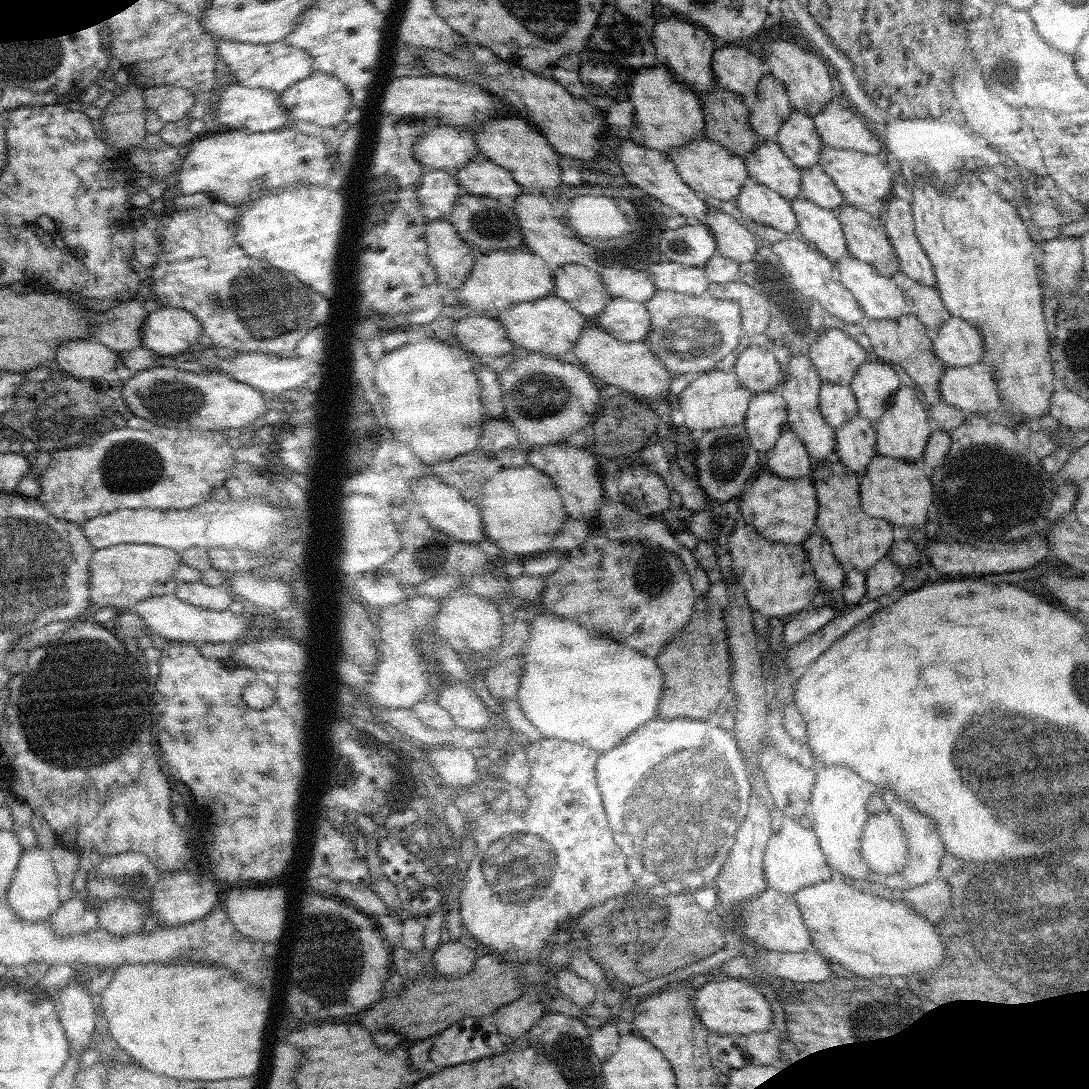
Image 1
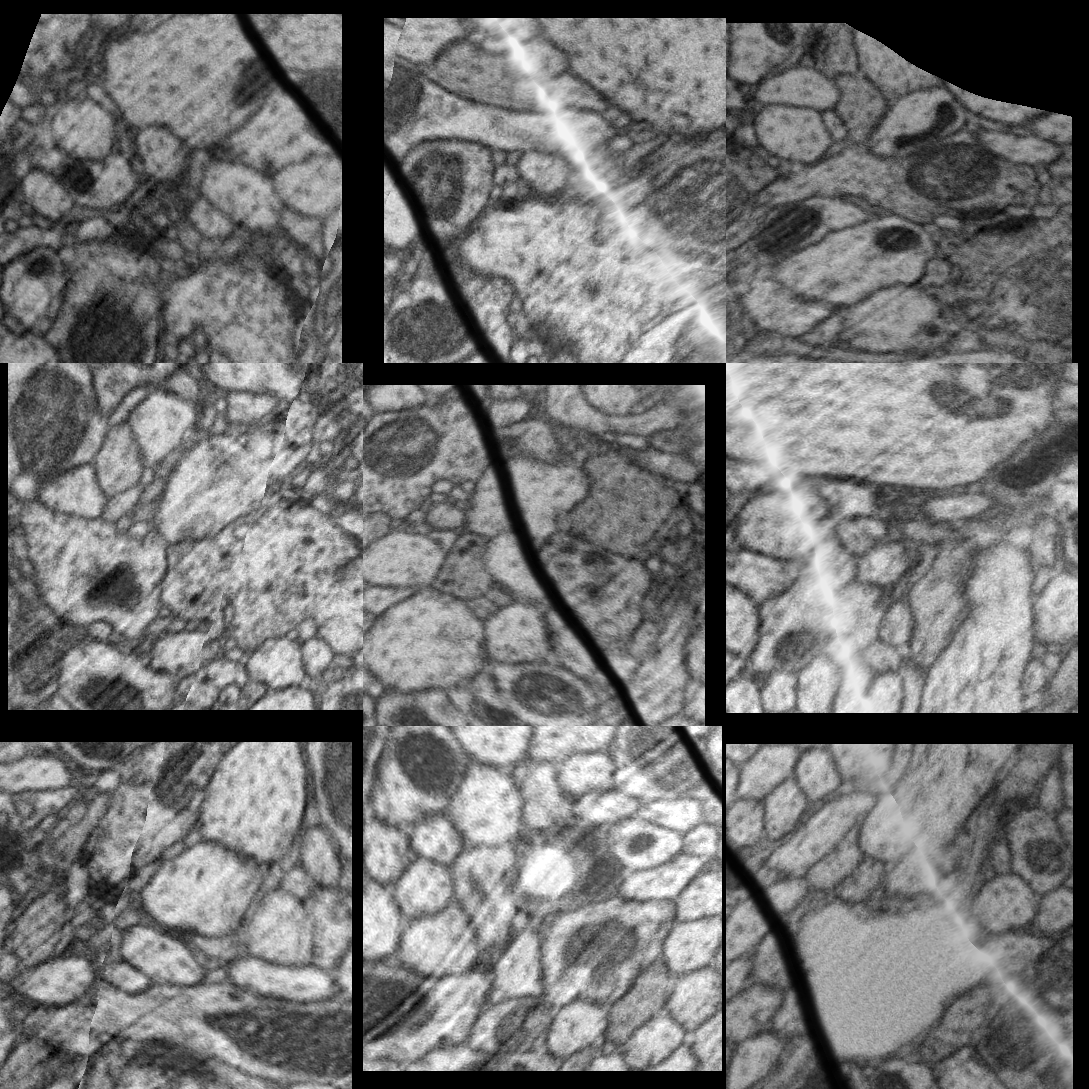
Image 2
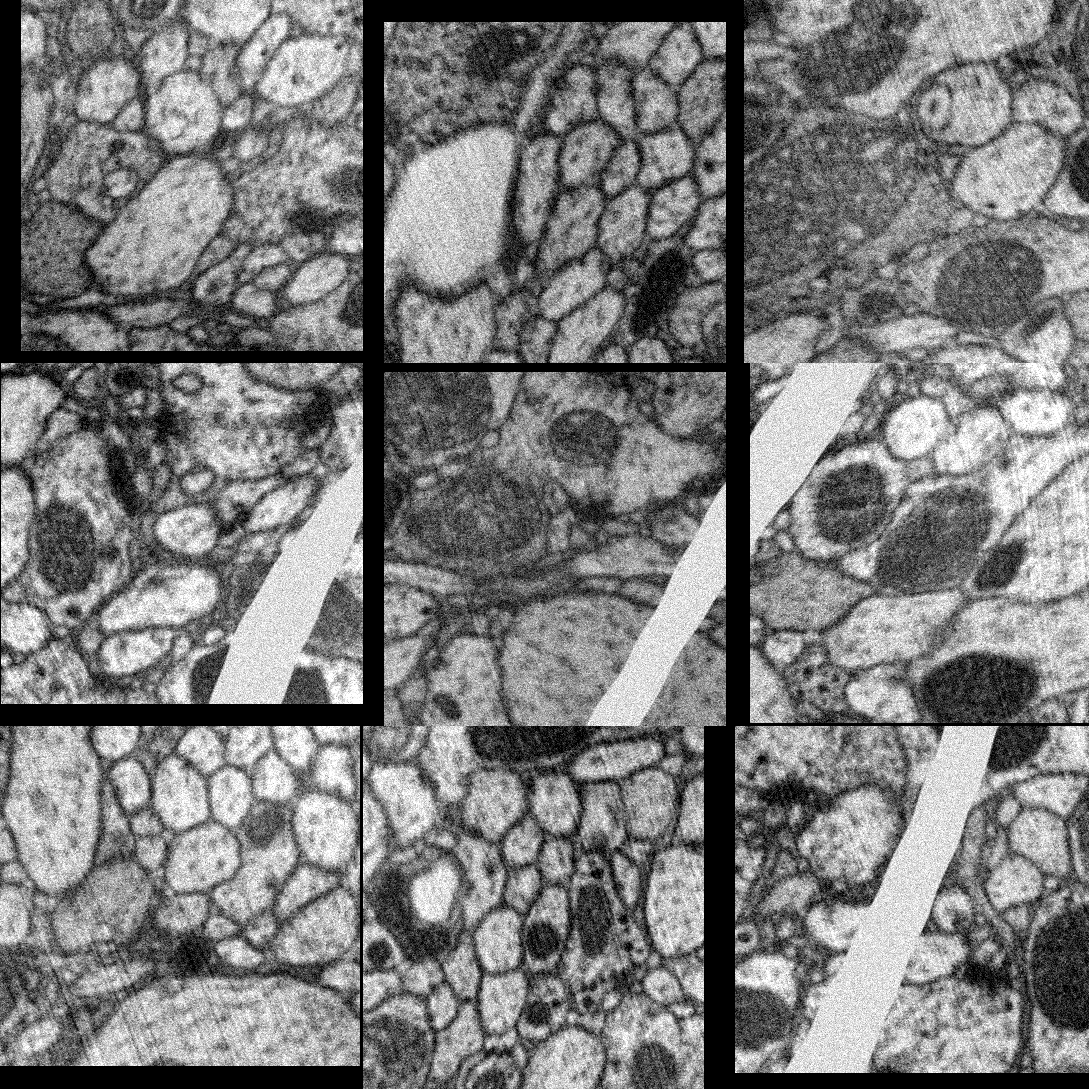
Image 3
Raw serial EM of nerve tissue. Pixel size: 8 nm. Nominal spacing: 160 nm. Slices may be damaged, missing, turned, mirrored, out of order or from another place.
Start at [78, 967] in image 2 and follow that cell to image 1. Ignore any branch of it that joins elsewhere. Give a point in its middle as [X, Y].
[249, 109]

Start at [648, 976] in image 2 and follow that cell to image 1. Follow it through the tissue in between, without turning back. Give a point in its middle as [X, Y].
[725, 119]

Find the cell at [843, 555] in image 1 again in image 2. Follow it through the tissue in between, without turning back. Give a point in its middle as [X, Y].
[792, 631]

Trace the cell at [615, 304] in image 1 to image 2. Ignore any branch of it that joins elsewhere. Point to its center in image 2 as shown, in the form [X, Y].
[589, 772]

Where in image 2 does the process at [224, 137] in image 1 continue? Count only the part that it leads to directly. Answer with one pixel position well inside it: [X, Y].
[201, 891]

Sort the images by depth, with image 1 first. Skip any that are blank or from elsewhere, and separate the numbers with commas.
1, 3, 2

